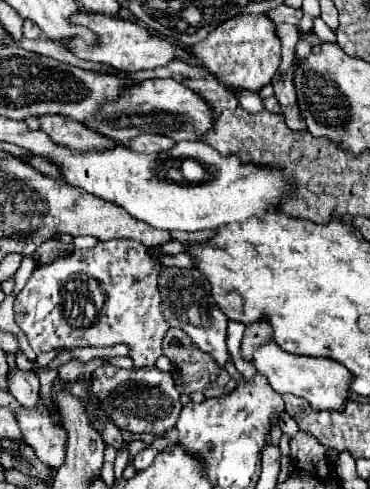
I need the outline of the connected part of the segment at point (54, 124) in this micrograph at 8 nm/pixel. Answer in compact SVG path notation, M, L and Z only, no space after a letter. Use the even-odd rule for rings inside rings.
M62 115L40 117L40 129L52 139L52 143L68 147L70 151L76 151L76 153L104 151L118 145L114 139L108 139L102 133L96 133L86 125L74 119L66 119Z

